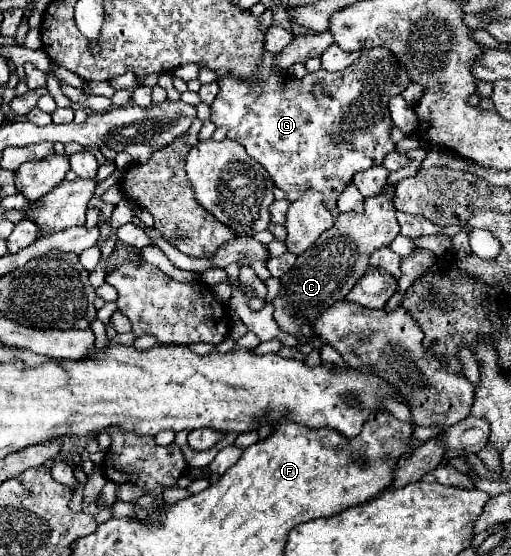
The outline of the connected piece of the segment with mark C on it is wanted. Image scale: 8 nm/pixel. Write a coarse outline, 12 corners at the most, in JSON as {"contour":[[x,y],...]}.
{"contour":[[386,193],[340,213],[272,301],[278,327],[316,337],[372,251],[400,233]]}

